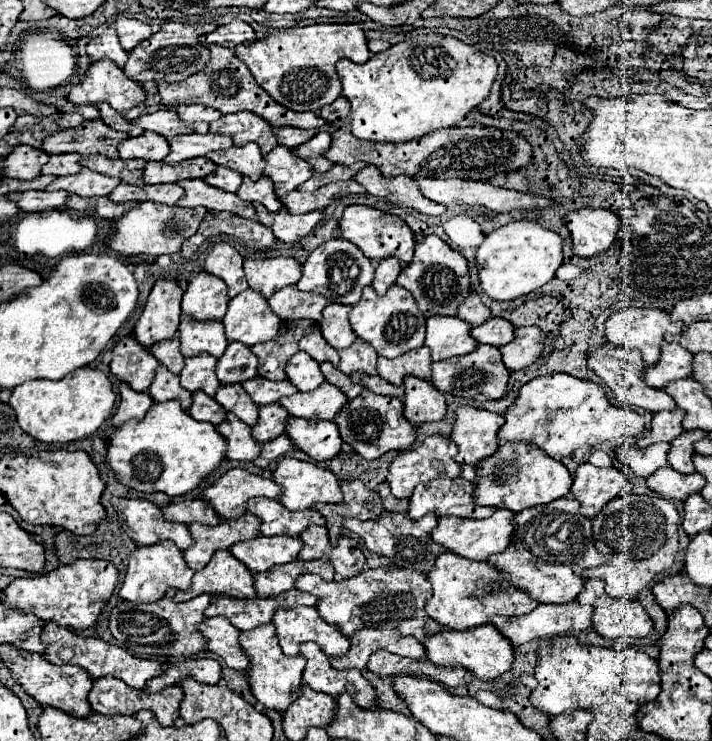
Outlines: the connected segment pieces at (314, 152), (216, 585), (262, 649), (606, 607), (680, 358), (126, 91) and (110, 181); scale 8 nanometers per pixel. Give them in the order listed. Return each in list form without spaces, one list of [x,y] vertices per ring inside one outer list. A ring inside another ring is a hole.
[[[320,131],[312,139],[308,139],[308,143],[302,143],[300,147],[294,147],[294,155],[302,157],[304,161],[308,161],[312,171],[322,173],[322,171],[328,171],[334,165],[324,157],[328,147],[330,147],[330,133]]]
[[[216,551],[210,563],[194,575],[192,585],[186,591],[178,591],[174,595],[174,601],[188,601],[200,593],[252,599],[256,597],[254,575],[228,551]]]
[[[272,623],[260,625],[260,627],[250,629],[250,631],[242,631],[240,633],[240,645],[242,645],[242,651],[250,659],[250,669],[246,671],[246,677],[248,677],[248,685],[250,685],[252,695],[266,709],[276,709],[276,711],[284,713],[286,707],[298,697],[298,689],[302,685],[302,671],[306,665],[304,657],[302,655],[288,657],[282,653]]]
[[[596,579],[584,583],[584,589],[576,597],[576,601],[594,607],[592,625],[602,637],[620,639],[624,635],[646,637],[654,633],[654,623],[638,601],[612,599],[604,593],[600,595],[600,581]]]
[[[662,341],[662,351],[660,351],[658,363],[646,367],[642,371],[642,379],[646,379],[644,383],[648,383],[650,387],[662,389],[672,379],[690,377],[692,357],[694,355],[690,351],[686,351],[684,347],[680,347],[678,343]]]
[[[96,61],[86,71],[84,79],[72,87],[68,101],[74,105],[106,101],[116,111],[128,111],[144,101],[144,91],[128,79],[124,71],[110,61]]]
[[[82,169],[76,175],[70,177],[56,177],[46,191],[68,191],[68,193],[76,193],[80,197],[104,197],[110,195],[110,191],[118,185],[120,181],[114,177],[106,177],[106,175],[98,175],[92,173],[90,169]]]

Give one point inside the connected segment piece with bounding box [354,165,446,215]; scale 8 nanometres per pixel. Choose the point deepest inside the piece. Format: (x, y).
(402, 190)

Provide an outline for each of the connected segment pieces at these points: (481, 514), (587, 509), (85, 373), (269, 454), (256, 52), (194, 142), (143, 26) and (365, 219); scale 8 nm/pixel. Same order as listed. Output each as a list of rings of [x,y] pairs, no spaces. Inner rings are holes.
[[[458,477],[458,479],[434,479],[420,483],[412,497],[408,515],[410,519],[420,519],[426,513],[434,511],[438,517],[456,515],[456,517],[470,517],[470,519],[484,519],[494,509],[492,507],[478,507],[474,505],[474,483]]]
[[[582,463],[576,469],[570,491],[574,499],[580,501],[580,513],[592,519],[610,499],[614,499],[622,491],[624,483],[624,475],[616,467],[600,469],[592,463]]]
[[[82,367],[60,381],[26,381],[12,389],[8,403],[16,413],[18,425],[30,437],[44,443],[70,443],[92,435],[108,419],[114,399],[110,379],[98,369]]]
[[[280,435],[280,437],[272,439],[272,441],[262,443],[260,447],[262,447],[262,451],[260,451],[258,459],[254,459],[254,465],[264,469],[264,467],[268,467],[268,463],[284,457],[292,449],[292,441],[288,439],[288,435]]]
[[[314,23],[296,31],[278,31],[266,39],[254,41],[252,45],[238,45],[236,57],[246,63],[256,83],[282,107],[292,111],[314,111],[318,113],[324,105],[332,103],[340,93],[340,77],[336,73],[338,59],[350,59],[366,63],[370,51],[360,25],[338,25],[338,23]]]
[[[188,133],[188,135],[176,135],[168,139],[170,153],[166,155],[166,163],[178,163],[190,157],[202,157],[210,151],[216,149],[230,149],[234,143],[226,135],[198,135],[198,133]]]
[[[118,17],[114,21],[114,29],[118,31],[124,51],[130,51],[132,47],[136,47],[138,43],[142,43],[152,35],[148,23],[142,23],[138,19],[128,19],[128,17]]]
[[[350,205],[342,213],[340,233],[342,233],[344,239],[352,241],[368,259],[398,257],[404,265],[408,265],[412,261],[414,235],[410,231],[410,227],[398,215],[382,213],[382,211],[374,209],[374,207],[366,207],[366,205]]]

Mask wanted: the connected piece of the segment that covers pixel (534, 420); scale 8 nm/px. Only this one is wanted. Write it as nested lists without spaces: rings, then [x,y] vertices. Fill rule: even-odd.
[[[552,373],[536,377],[520,387],[520,393],[516,401],[506,409],[504,413],[506,423],[498,431],[498,439],[502,443],[506,441],[526,441],[532,445],[538,445],[546,455],[554,459],[570,457],[580,447],[594,447],[598,443],[618,439],[618,437],[640,437],[644,431],[644,419],[636,411],[628,407],[614,407],[608,403],[604,389],[592,381],[582,381],[578,377],[566,375],[566,373]]]

